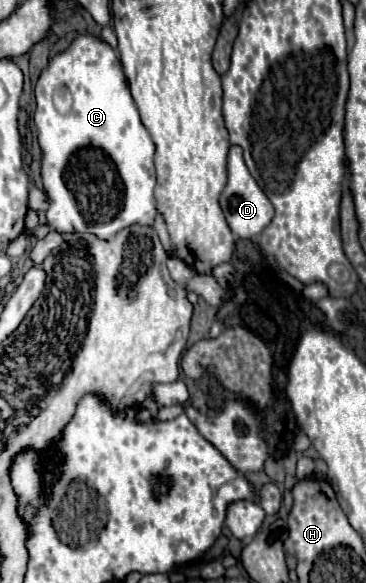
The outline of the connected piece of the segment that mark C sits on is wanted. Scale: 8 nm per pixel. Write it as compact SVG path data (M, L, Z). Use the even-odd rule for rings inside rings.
M81 35L77 37L71 47L59 55L55 55L49 65L41 71L41 77L35 85L35 99L37 99L37 107L35 107L35 127L37 127L37 141L41 147L41 181L47 193L47 225L53 231L59 233L91 233L99 239L113 239L121 229L131 227L131 225L147 225L151 227L155 221L155 199L153 199L153 187L156 185L155 165L153 165L153 153L155 153L155 145L151 135L147 133L147 129L143 127L141 119L139 119L139 111L133 103L133 97L129 93L129 87L125 83L125 75L121 69L121 63L117 59L117 53L113 51L113 47L109 47L107 43L103 43L97 37L91 35Z

